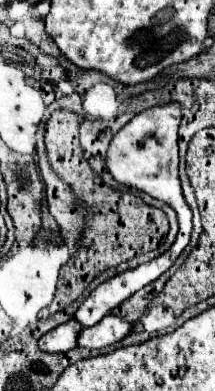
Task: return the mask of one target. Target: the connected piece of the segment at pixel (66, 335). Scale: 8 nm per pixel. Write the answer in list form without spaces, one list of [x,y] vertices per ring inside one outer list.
[[[70,319],[66,323],[62,323],[60,327],[48,331],[42,339],[40,339],[40,349],[48,351],[48,353],[64,353],[74,349],[78,343],[78,335],[80,335],[82,327],[80,323],[76,323],[76,319]]]

